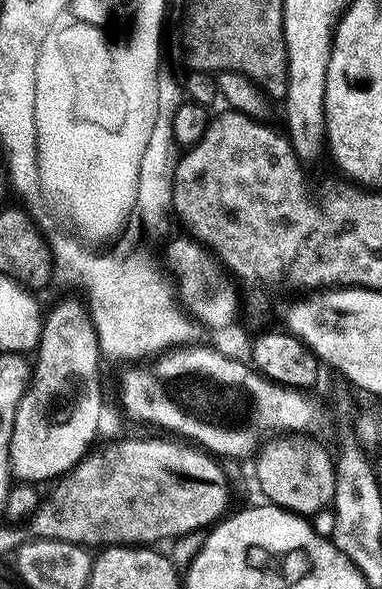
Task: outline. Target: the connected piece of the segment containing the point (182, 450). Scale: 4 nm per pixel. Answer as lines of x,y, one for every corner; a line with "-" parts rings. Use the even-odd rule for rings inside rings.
124,438
121,442
108,442
105,446
97,445
89,450
75,468
51,487
53,490
49,494
43,495
40,507
27,519
26,527
32,533
29,535
33,539
62,540
85,548
152,548
160,544
156,542
184,538
195,530
204,532
215,526
229,513
228,501
232,498
228,491
228,478
223,468
216,463
219,461
195,445
164,438

